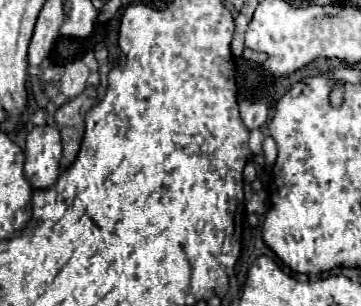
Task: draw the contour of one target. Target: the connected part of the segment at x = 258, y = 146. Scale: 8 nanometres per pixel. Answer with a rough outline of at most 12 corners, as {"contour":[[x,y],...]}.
{"contour":[[261,130],[250,132],[248,145],[254,155],[262,153]]}

